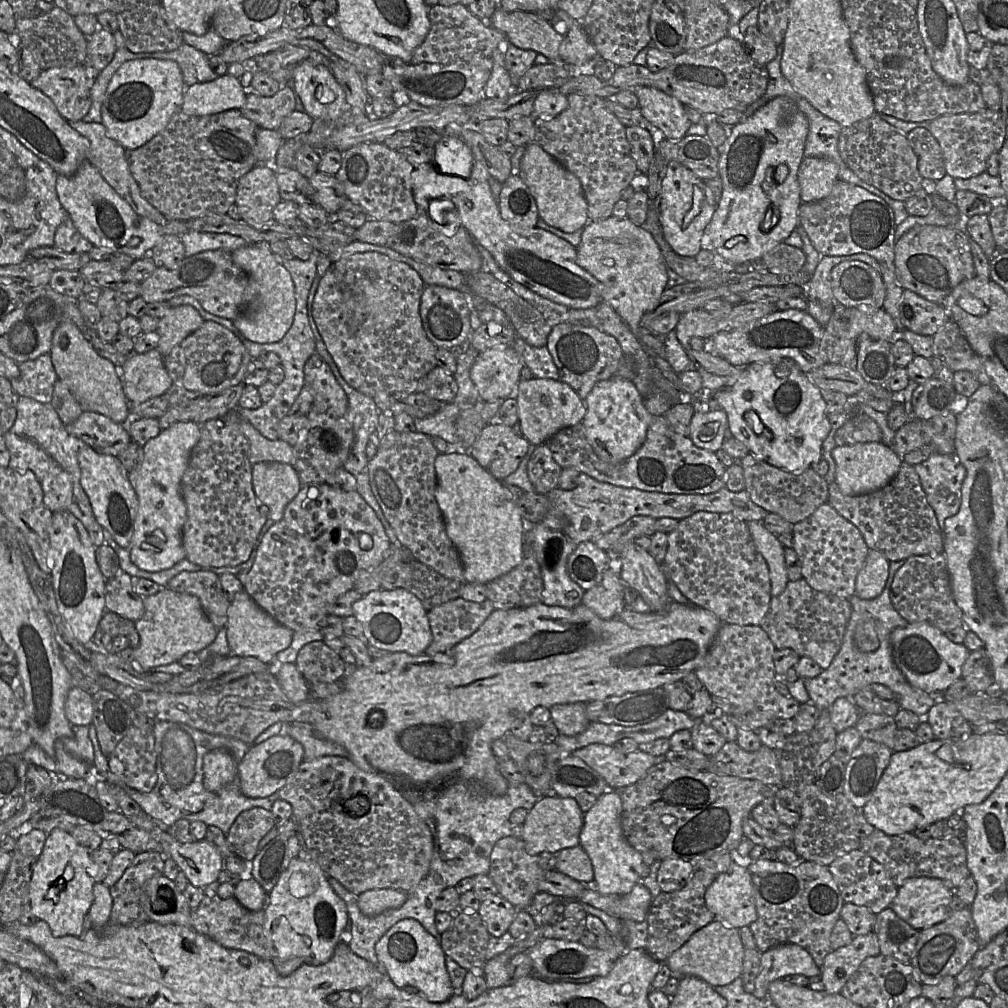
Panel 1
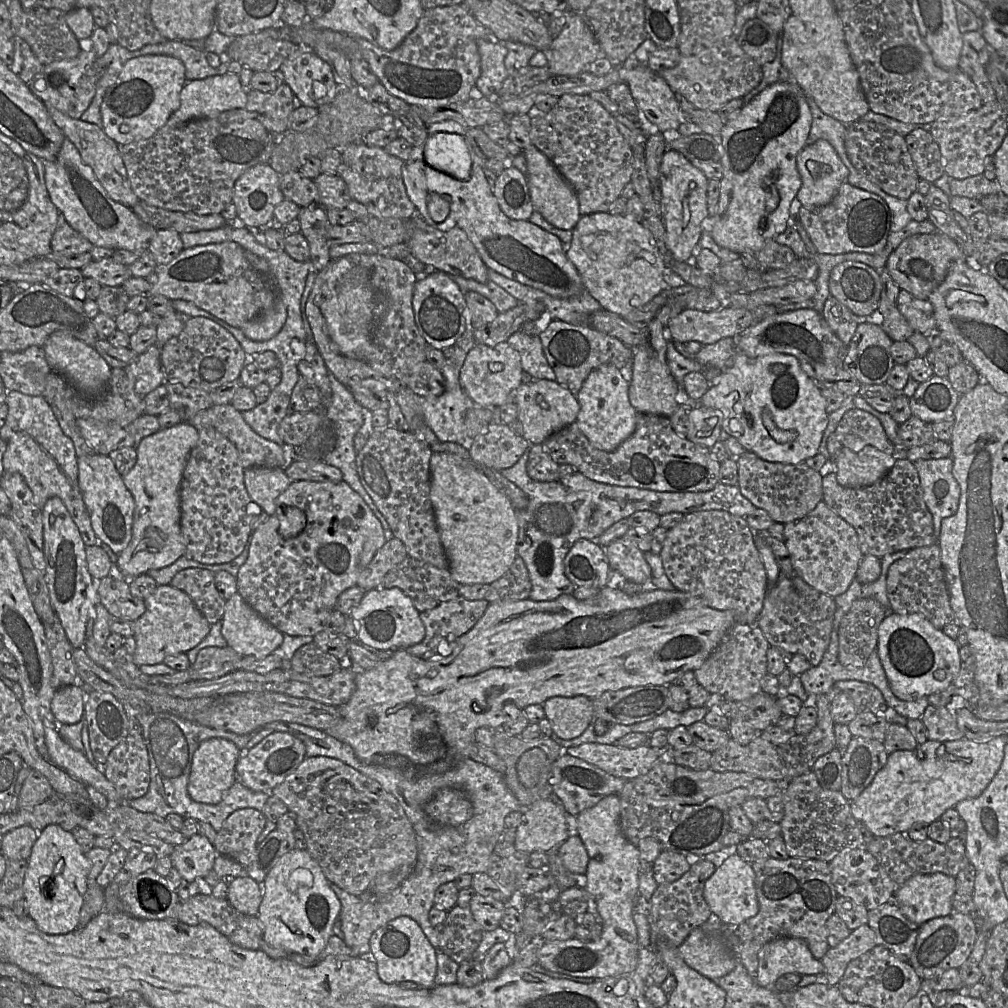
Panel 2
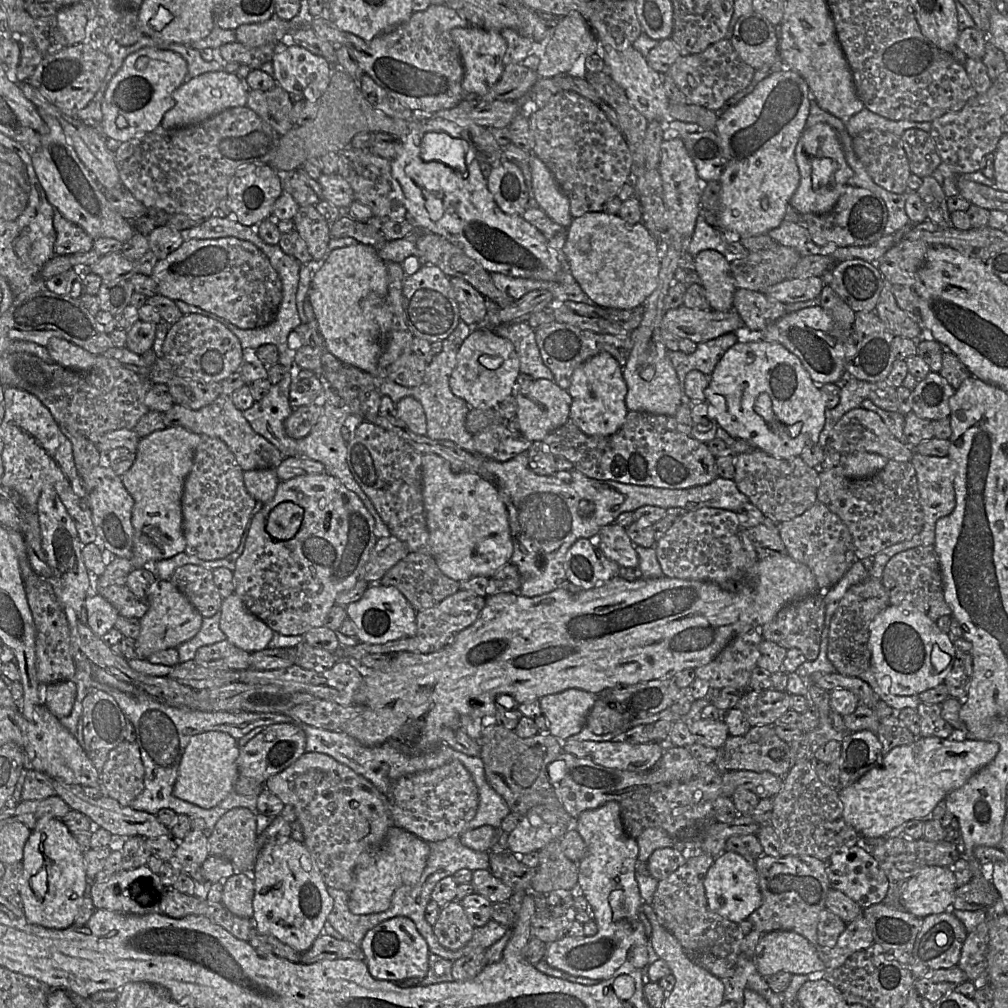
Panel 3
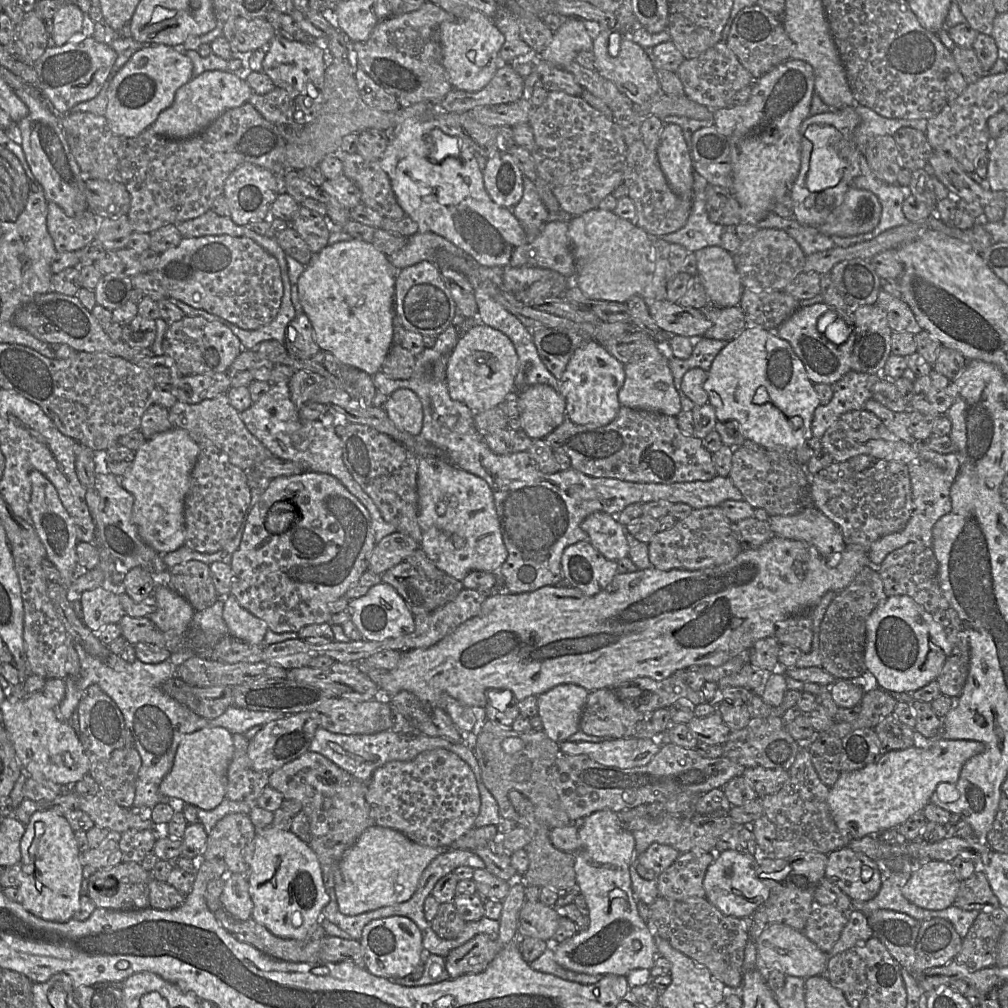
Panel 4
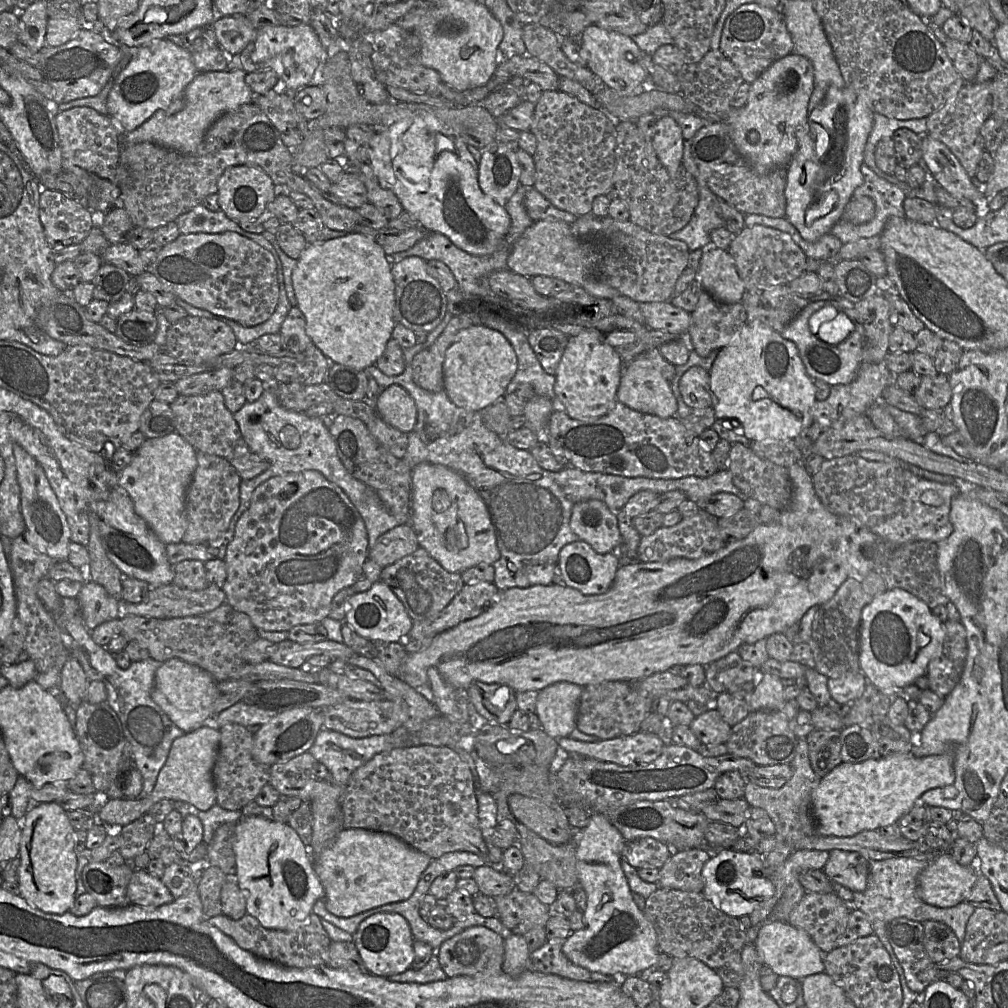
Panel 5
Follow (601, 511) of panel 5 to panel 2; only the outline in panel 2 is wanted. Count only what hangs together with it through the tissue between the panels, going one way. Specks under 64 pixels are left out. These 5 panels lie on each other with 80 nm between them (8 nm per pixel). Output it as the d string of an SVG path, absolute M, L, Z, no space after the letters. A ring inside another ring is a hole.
M620 537L604 548L612 570L623 578L637 584L649 584L651 568L635 542L630 538Z

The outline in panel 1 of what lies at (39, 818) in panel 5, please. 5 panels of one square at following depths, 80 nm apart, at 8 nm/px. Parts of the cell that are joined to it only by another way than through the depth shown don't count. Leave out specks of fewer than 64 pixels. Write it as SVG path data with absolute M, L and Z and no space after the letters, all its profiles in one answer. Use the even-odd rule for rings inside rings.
M54 829L50 832L41 855L36 859L29 885L30 910L44 921L52 934L82 936L83 921L94 900L90 853L80 846L70 833Z

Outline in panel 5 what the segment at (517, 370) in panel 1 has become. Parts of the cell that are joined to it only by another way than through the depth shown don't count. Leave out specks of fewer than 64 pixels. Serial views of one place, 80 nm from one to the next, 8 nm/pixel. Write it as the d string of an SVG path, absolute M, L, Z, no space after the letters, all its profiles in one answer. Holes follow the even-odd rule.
M473 324L459 331L446 351L444 390L456 406L481 411L504 398L516 370L517 357L508 340L499 331Z

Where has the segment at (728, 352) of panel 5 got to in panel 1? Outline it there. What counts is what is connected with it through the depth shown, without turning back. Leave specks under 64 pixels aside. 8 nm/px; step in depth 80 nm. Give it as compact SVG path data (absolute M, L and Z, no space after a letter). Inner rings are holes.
M782 358L773 362L752 363L744 369L734 385L717 390L715 399L727 415L729 433L742 442L757 459L793 473L801 473L822 459L822 445L830 432L826 403L821 389L807 378L794 360ZM747 412L755 412L758 415L765 428L771 431L772 439L769 440L763 434L757 435L752 431L745 420Z

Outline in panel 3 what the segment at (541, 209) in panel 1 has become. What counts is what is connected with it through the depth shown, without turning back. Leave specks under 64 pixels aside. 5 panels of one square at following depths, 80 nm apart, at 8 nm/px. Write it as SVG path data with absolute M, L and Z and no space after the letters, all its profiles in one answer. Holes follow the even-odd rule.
M531 153L529 167L534 205L541 208L554 222L567 228L573 220L568 197L560 189L548 167Z

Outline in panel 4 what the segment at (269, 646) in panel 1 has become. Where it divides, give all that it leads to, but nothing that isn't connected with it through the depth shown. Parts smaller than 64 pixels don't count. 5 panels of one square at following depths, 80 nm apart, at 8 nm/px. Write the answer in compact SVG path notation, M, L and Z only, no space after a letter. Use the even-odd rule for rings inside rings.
M231 593L223 600L223 619L229 634L250 644L262 644L268 630L266 622L242 607Z

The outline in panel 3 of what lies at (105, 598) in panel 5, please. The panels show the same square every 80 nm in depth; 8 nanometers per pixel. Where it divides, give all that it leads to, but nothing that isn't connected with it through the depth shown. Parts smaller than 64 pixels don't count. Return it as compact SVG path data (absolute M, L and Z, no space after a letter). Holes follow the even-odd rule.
M99 593L89 594L84 608L87 612L87 625L100 638L114 627L119 616L116 608Z

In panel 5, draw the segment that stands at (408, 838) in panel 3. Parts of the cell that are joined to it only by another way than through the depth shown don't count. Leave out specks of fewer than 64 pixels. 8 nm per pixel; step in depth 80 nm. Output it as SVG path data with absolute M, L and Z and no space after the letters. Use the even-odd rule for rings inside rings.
M343 829L316 859L327 910L348 918L411 897L421 874L433 859L392 834L366 829Z

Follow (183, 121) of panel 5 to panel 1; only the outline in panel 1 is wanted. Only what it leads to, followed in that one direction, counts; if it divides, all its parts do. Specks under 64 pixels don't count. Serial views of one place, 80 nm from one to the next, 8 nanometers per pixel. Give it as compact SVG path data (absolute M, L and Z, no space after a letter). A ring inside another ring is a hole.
M225 74L213 81L187 87L180 111L187 115L204 116L242 109L245 103L246 91L240 79Z

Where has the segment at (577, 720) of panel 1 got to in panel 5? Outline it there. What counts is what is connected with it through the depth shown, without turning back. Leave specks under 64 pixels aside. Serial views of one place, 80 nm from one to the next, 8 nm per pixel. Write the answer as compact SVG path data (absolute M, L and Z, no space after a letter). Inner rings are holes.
M557 682L538 692L535 713L541 729L550 737L569 737L576 719L583 687L570 682Z

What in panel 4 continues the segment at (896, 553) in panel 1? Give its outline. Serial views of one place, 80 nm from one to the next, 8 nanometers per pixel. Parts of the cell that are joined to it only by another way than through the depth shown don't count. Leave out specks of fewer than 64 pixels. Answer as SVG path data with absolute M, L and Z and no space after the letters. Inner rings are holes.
M877 460L873 466L862 471L854 470L848 461L834 462L811 476L810 497L812 505L839 526L846 545L856 544L867 551L881 537L901 531L913 510L908 465L896 461Z

